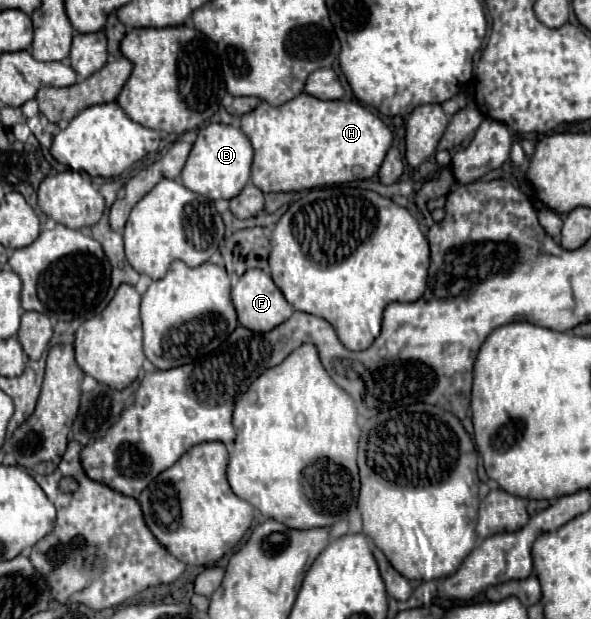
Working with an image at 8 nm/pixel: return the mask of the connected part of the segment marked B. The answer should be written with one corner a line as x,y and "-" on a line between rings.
211,123
198,132
198,138
192,146
192,152
182,170
182,182
188,190
202,194
210,200
232,200
242,192
250,180
252,168
252,144
240,128
228,124

